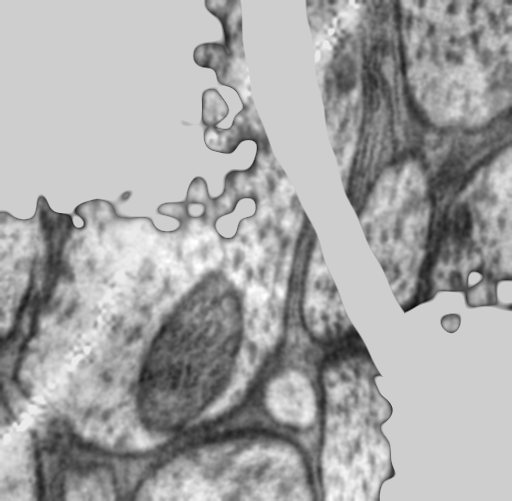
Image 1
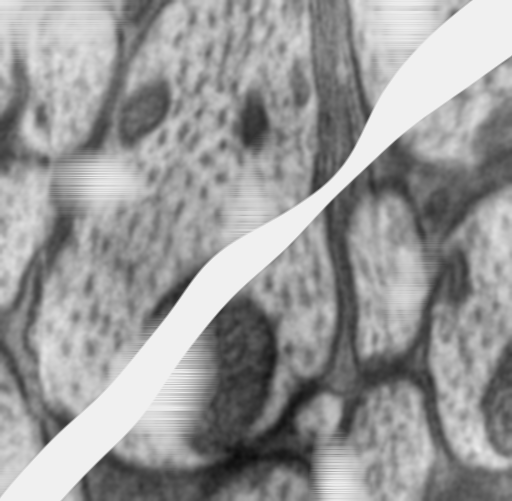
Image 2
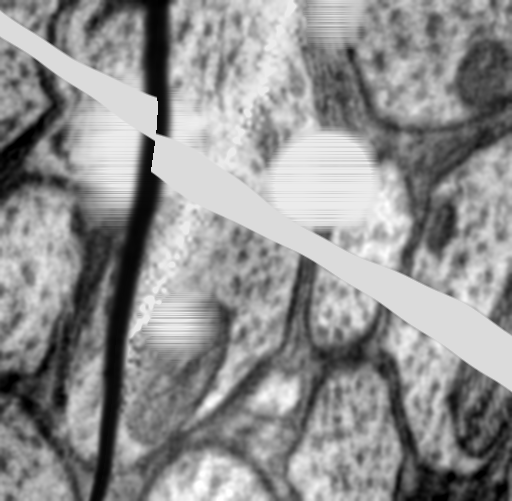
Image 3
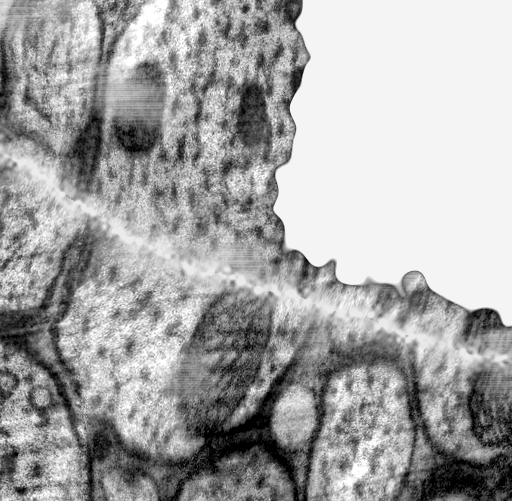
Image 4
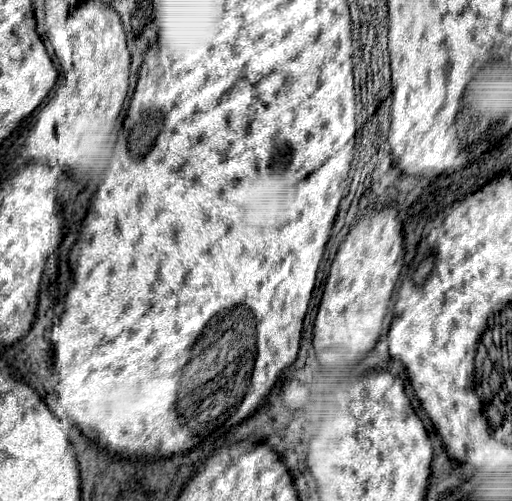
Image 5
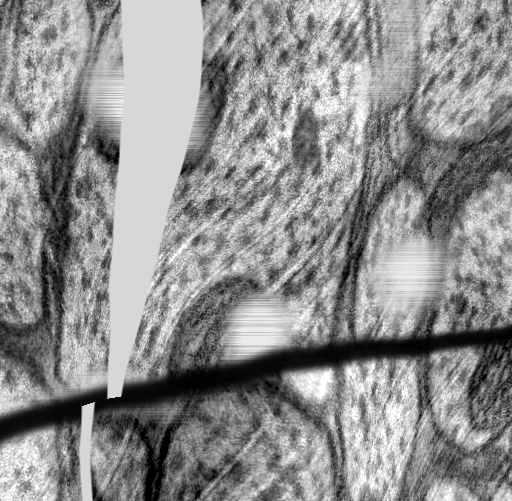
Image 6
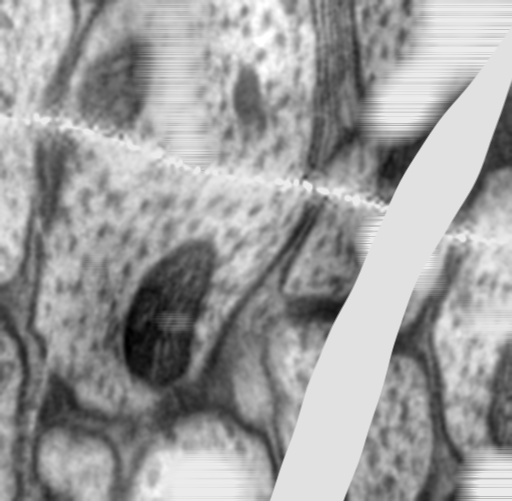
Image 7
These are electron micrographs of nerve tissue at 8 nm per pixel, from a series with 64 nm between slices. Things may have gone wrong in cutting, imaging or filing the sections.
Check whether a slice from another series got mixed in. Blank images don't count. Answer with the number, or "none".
none

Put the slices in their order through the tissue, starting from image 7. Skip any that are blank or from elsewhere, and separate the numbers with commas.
7, 6, 4, 1, 2, 3, 5

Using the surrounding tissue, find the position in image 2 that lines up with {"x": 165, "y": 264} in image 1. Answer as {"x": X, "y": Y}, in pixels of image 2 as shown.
{"x": 152, "y": 248}

